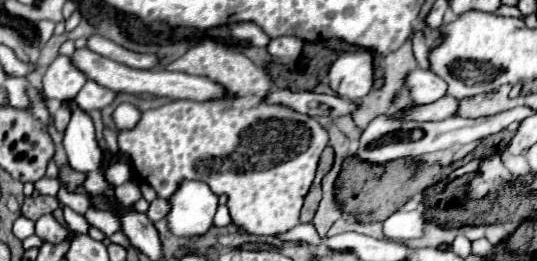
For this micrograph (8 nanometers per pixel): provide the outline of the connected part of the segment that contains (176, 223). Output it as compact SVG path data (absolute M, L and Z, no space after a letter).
M182 180L168 198L168 230L176 236L202 236L214 226L214 198L210 186L202 180Z

